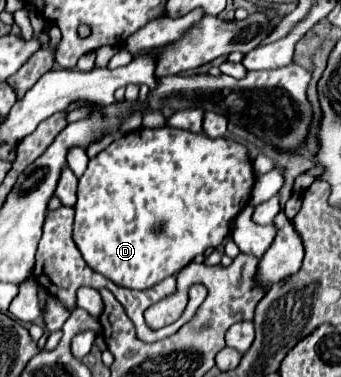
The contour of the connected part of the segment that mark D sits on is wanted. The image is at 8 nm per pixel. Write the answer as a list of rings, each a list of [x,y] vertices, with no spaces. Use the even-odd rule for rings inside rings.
[[[162,126],[162,128],[138,128],[134,132],[128,132],[120,138],[116,138],[108,148],[104,148],[98,156],[94,156],[86,168],[86,172],[80,176],[78,180],[78,200],[74,204],[74,242],[82,254],[82,258],[86,260],[86,264],[96,270],[98,274],[106,276],[108,280],[112,280],[114,284],[122,286],[122,288],[130,288],[130,290],[144,290],[150,288],[158,282],[162,282],[168,276],[178,274],[184,266],[188,266],[198,254],[204,254],[208,248],[216,248],[224,242],[224,238],[230,234],[230,226],[232,220],[240,214],[240,210],[248,204],[252,188],[254,188],[256,176],[254,176],[254,166],[248,154],[248,148],[228,140],[228,138],[208,138],[204,134],[192,134],[188,130],[180,130],[180,128],[170,128],[170,126]]]

